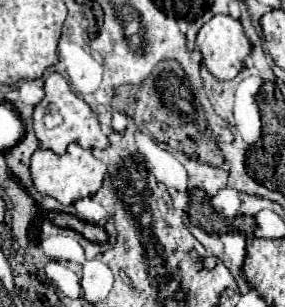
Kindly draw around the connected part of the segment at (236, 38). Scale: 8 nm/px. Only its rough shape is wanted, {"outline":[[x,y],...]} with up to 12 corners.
{"outline":[[213,16],[197,36],[203,64],[233,80],[251,54],[239,20]]}

